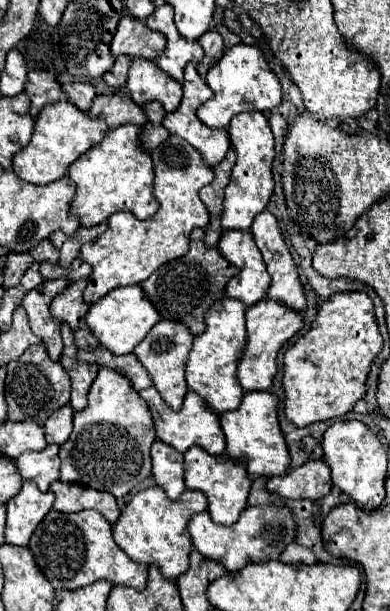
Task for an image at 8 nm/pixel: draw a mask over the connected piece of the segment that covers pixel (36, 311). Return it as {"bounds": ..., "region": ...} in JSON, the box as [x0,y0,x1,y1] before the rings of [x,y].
{"bounds":[22,277,68,361],"region":[[[64,277],[44,281],[36,291],[30,291],[22,301],[22,307],[28,313],[32,331],[44,341],[48,355],[54,361],[58,361],[60,353],[62,353],[62,337],[60,337],[62,323],[56,317],[52,317],[50,303],[66,285],[68,285],[68,279],[64,279]]]}

